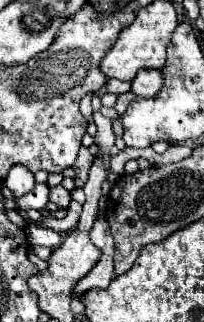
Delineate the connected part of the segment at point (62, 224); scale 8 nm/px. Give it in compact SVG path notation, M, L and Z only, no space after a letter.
M71 201L69 209L67 209L67 215L63 219L51 219L51 217L43 217L41 225L43 227L49 227L49 229L55 229L59 233L65 233L65 231L71 231L77 221L79 221L79 215L81 215L81 203L77 201Z

